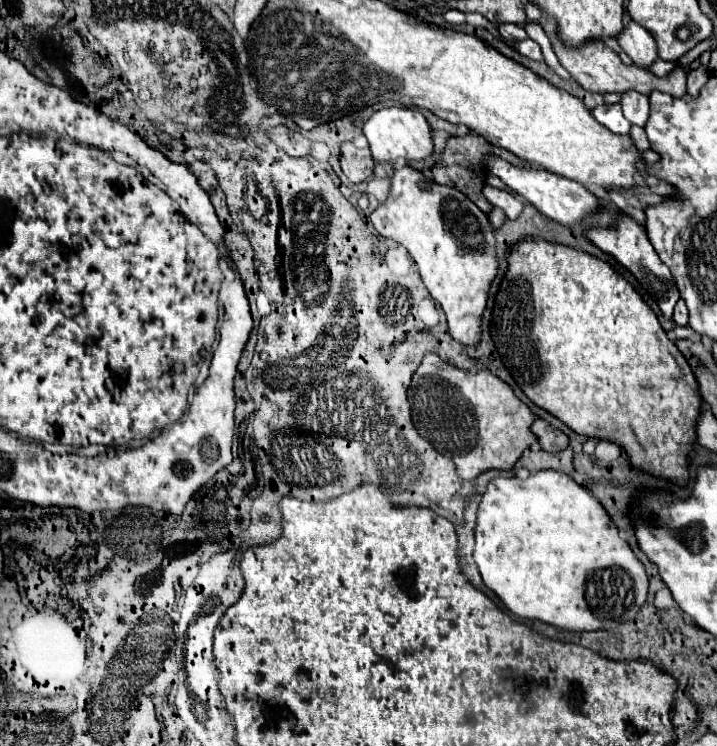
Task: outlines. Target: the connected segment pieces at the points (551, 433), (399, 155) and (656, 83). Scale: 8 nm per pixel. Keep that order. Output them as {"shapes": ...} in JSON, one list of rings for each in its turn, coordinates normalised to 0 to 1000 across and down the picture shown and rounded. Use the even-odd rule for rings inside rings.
{"shapes":[[[[746,562],[746,567],[743,567],[741,575],[743,575],[743,580],[749,583],[755,599],[757,599],[760,605],[766,605],[766,607],[780,607],[780,605],[785,605],[785,602],[794,597],[794,586],[791,586],[785,578],[771,575],[771,572],[768,572],[763,564],[757,564],[757,562]]],[[[534,143],[534,146],[529,146],[506,168],[506,178],[515,186],[517,208],[526,218],[551,218],[554,213],[587,216],[587,213],[596,213],[607,200],[601,170],[598,170],[596,160],[584,149],[576,149],[568,143]]],[[[757,17],[749,31],[757,36],[763,50],[768,52],[774,74],[780,76],[780,84],[796,98],[796,103],[813,119],[819,119],[824,125],[869,125],[869,122],[886,119],[886,122],[900,125],[900,127],[905,127],[908,122],[922,122],[922,125],[933,125],[939,130],[950,130],[958,122],[958,101],[950,90],[941,90],[930,103],[914,103],[905,92],[897,92],[897,90],[888,90],[888,87],[877,87],[877,90],[869,87],[863,74],[835,52],[819,55],[808,63],[791,63],[788,58],[782,58],[782,50],[777,47],[777,28],[763,17]]]]}

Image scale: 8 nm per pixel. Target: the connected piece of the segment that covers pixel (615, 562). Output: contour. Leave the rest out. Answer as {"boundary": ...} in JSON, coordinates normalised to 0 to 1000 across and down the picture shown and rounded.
{"boundary":[[[749,631],[741,634],[732,645],[721,642],[721,639],[696,639],[688,642],[668,674],[668,685],[665,685],[665,709],[662,709],[662,755],[671,765],[674,782],[693,795],[693,800],[707,811],[707,816],[724,827],[732,830],[752,830],[757,835],[768,835],[774,840],[785,840],[785,843],[799,843],[799,846],[833,846],[833,843],[847,843],[844,838],[852,838],[852,827],[858,824],[888,824],[888,819],[894,816],[894,811],[902,803],[902,771],[900,771],[900,760],[897,755],[886,747],[886,741],[880,739],[877,728],[872,723],[863,720],[861,706],[852,701],[847,685],[841,682],[841,677],[835,672],[830,672],[821,658],[816,653],[810,653],[808,647],[802,647],[794,637],[782,634],[782,631]]]}

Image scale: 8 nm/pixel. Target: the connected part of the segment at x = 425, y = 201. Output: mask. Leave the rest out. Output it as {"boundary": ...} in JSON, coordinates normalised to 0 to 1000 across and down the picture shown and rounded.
{"boundary":[[[559,224],[545,240],[543,267],[517,286],[517,299],[531,318],[548,320],[573,339],[593,385],[623,422],[629,452],[665,465],[682,387],[696,366],[690,315],[679,288],[643,256],[609,248],[576,224]]]}

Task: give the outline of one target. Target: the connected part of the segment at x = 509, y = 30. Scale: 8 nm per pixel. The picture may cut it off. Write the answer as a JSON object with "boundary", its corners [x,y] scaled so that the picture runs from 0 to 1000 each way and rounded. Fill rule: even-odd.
{"boundary":[[[713,31],[699,34],[699,36],[696,36],[696,44],[699,44],[704,52],[710,52],[710,55],[729,55],[729,52],[735,52],[732,39],[724,36],[724,34],[713,34]]]}

